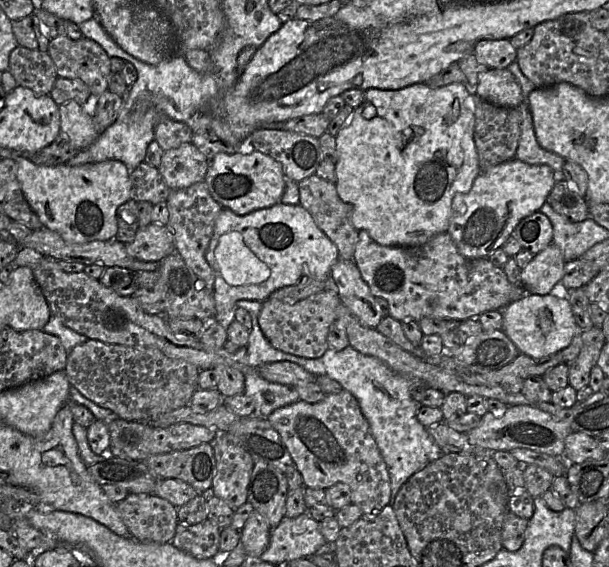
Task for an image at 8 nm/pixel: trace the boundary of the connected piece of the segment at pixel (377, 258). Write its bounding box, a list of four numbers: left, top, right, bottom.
[353,230,514,322]

